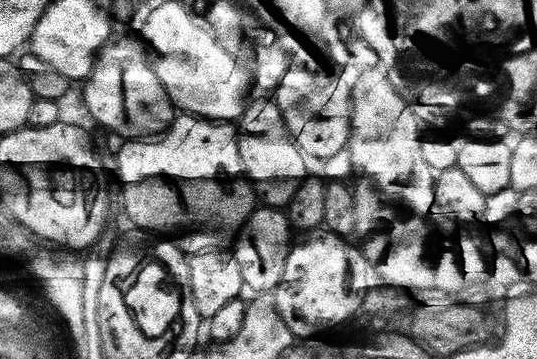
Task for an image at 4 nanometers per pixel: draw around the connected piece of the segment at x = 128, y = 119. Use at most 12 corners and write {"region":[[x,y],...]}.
{"region":[[102,47],[84,80],[91,120],[126,140],[165,131],[172,103],[147,47]]}

